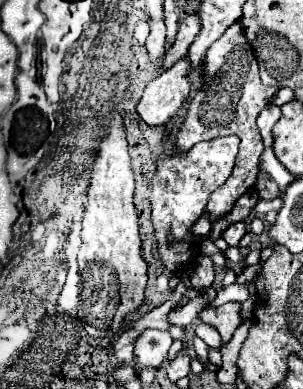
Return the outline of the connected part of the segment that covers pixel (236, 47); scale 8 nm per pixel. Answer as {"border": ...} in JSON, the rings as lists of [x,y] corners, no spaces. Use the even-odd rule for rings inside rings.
{"border":[[[234,23],[232,27],[228,27],[228,31],[208,49],[208,55],[204,61],[204,83],[200,91],[194,95],[194,99],[190,101],[188,115],[184,123],[180,125],[180,131],[174,143],[178,153],[186,153],[198,141],[212,141],[222,135],[240,137],[240,157],[236,159],[236,167],[232,175],[208,199],[206,211],[210,215],[210,221],[226,217],[232,211],[236,199],[254,189],[254,183],[260,173],[258,159],[260,159],[260,153],[264,151],[262,137],[256,127],[256,117],[268,103],[272,103],[272,95],[276,91],[278,87],[262,85],[258,75],[258,63],[242,35],[240,23]]]}

